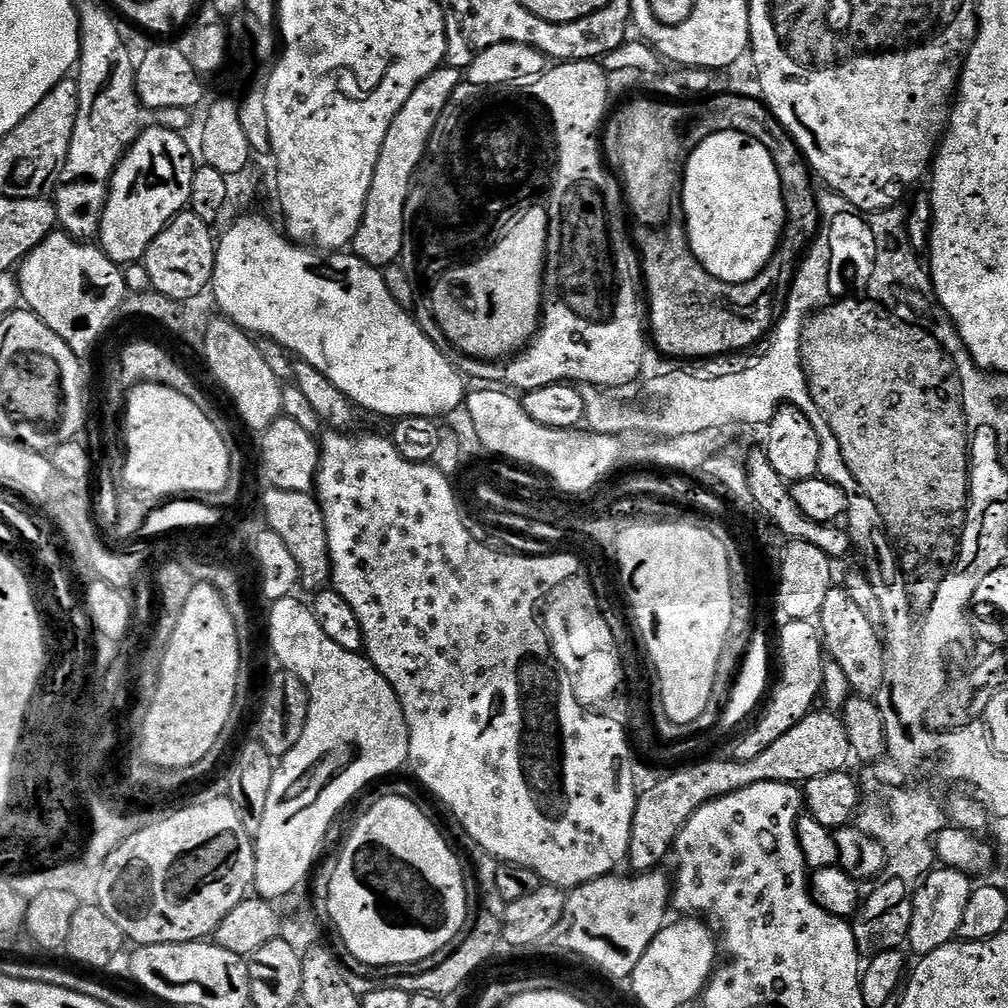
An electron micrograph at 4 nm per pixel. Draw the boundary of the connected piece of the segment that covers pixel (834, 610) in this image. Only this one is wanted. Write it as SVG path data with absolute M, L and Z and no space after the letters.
M833 586L826 594L826 602L822 602L818 617L818 631L825 653L842 666L842 674L846 674L852 692L857 696L875 697L884 684L886 649L881 633L865 619L861 608L850 598L845 587Z

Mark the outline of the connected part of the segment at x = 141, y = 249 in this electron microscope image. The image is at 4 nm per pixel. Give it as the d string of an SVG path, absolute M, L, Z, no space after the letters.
M155 126L145 127L140 137L128 147L127 154L118 162L112 179L108 182L108 197L98 237L98 247L116 264L127 266L143 261L146 250L154 242L154 238L162 234L162 230L179 212L189 207L190 186L194 182L198 160L193 149L192 152L188 149L184 139L181 133L174 130Z

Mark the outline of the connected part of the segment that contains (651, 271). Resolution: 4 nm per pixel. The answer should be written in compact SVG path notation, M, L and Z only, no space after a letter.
M798 150L793 151L793 155L782 160L778 167L780 189L784 192L784 230L775 262L766 265L753 280L731 284L711 276L696 261L688 244L688 229L683 223L669 222L655 230L635 233L634 243L642 265L642 280L646 285L650 336L656 339L657 346L666 355L685 356L688 360L696 360L699 356L724 356L727 352L740 352L769 335L774 324L772 307L776 304L776 287L784 272L780 264L795 265L816 239L822 223L820 204L812 189L814 173L804 155Z

